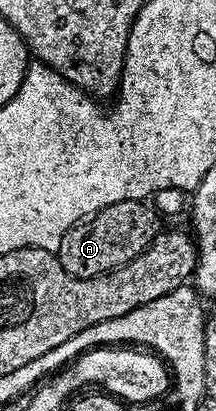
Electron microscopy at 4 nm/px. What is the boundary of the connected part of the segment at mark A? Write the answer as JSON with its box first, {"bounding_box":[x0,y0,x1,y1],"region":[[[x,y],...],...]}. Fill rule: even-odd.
{"bounding_box":[57,199,161,279],"region":[[[137,199],[117,201],[63,234],[57,252],[61,265],[65,273],[78,279],[92,279],[116,271],[138,257],[161,234],[159,221],[161,219],[154,206],[146,202]]]}

